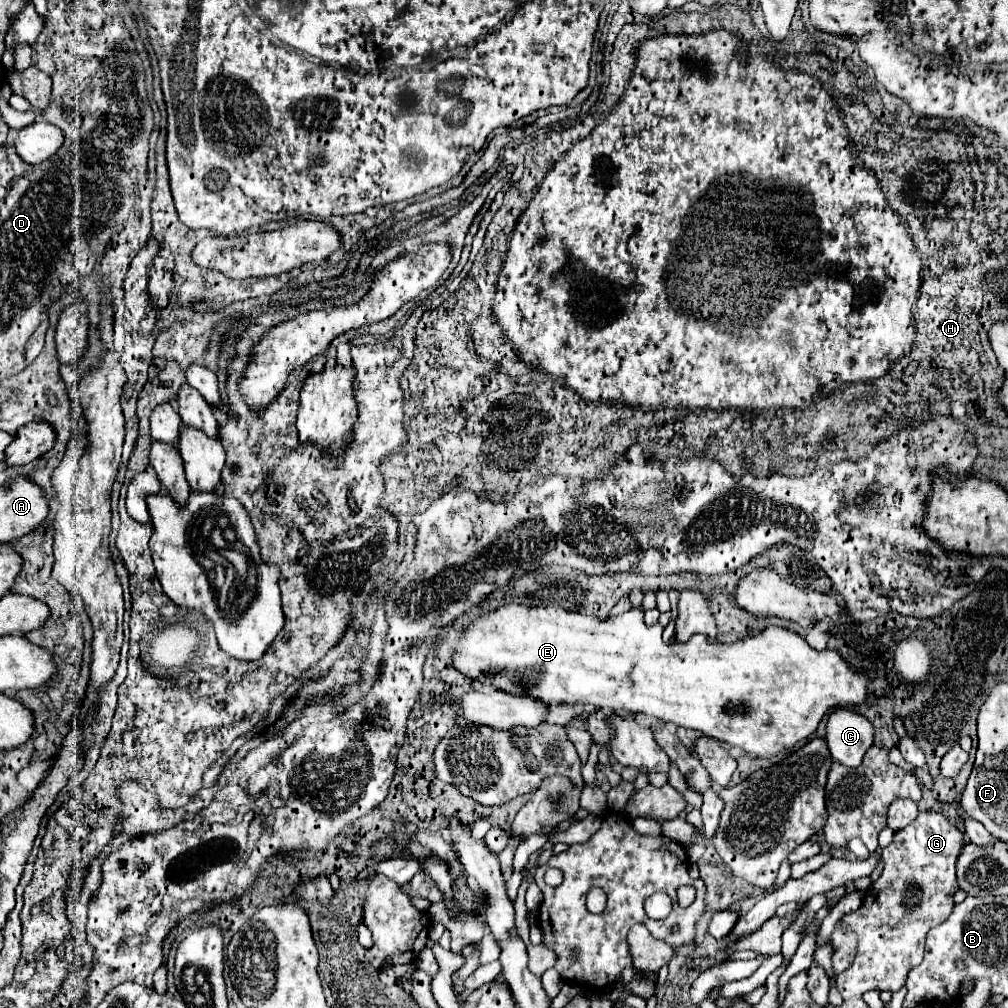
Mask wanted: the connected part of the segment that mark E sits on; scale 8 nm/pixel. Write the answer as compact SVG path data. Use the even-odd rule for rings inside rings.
M504 603L498 609L476 617L462 631L452 653L452 665L472 681L486 683L488 679L490 685L506 693L526 693L544 705L582 703L608 707L612 711L646 713L694 729L702 735L710 735L732 747L740 747L752 757L772 757L808 739L830 709L862 703L868 687L868 677L850 669L840 653L820 653L794 631L768 627L762 633L732 645L708 643L700 633L694 633L686 643L666 643L662 639L662 625L648 627L644 623L642 607L630 609L622 615L610 615L608 619L598 619L566 611L560 605L530 607L522 603Z

